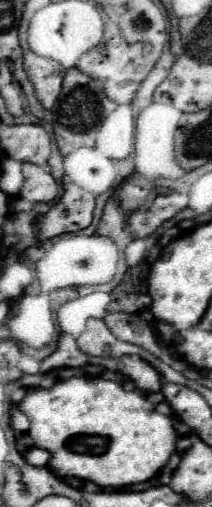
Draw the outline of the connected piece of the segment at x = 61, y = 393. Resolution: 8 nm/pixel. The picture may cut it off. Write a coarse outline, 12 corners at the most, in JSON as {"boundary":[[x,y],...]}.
{"boundary":[[71,377],[17,409],[55,475],[151,479],[177,443],[141,391]]}

